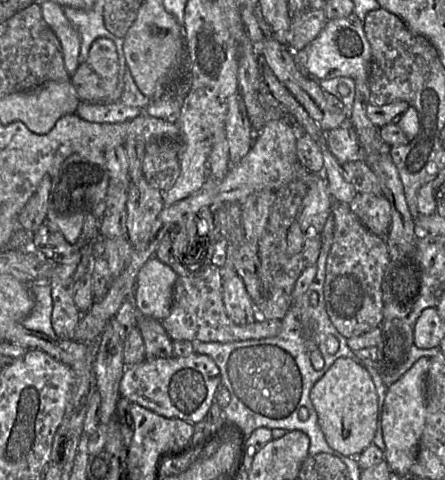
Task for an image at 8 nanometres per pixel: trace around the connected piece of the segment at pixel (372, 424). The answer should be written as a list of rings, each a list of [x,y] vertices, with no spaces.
[[[337,358],[314,384],[310,399],[325,439],[335,451],[357,458],[372,444],[380,422],[380,409],[375,385],[364,366],[351,358]]]

